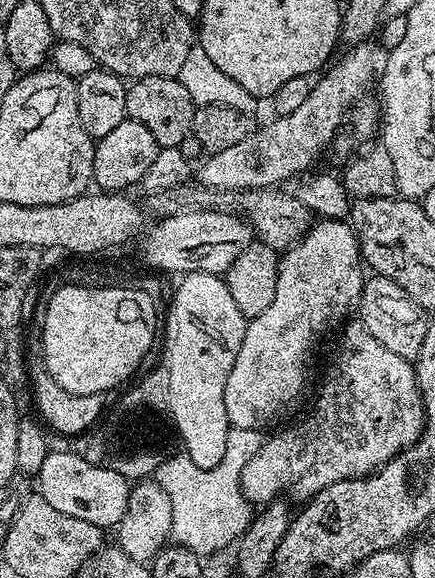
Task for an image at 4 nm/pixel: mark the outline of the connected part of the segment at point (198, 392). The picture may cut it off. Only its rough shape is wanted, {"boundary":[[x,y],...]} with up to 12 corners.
{"boundary":[[189,273],[161,325],[167,412],[216,468],[225,379],[248,318],[220,274]]}

